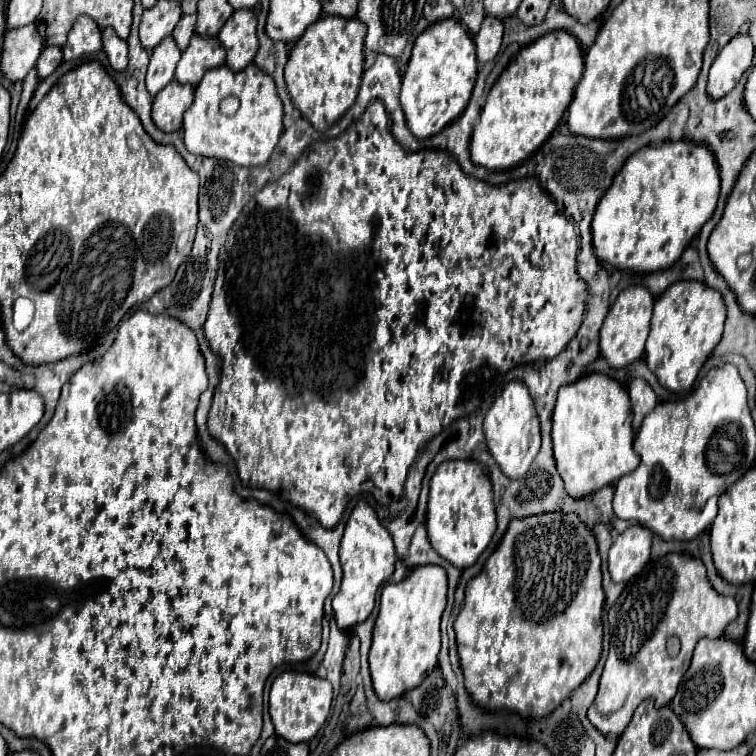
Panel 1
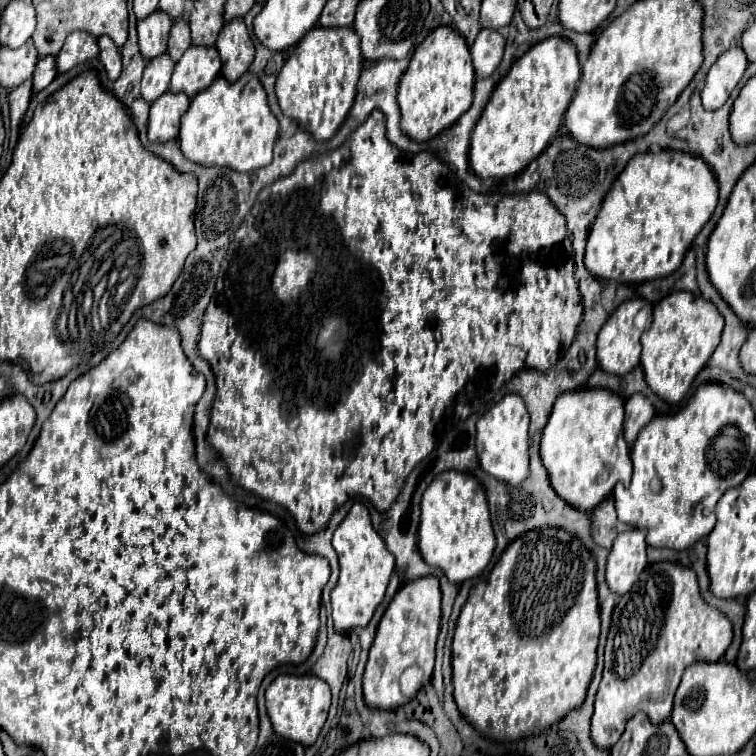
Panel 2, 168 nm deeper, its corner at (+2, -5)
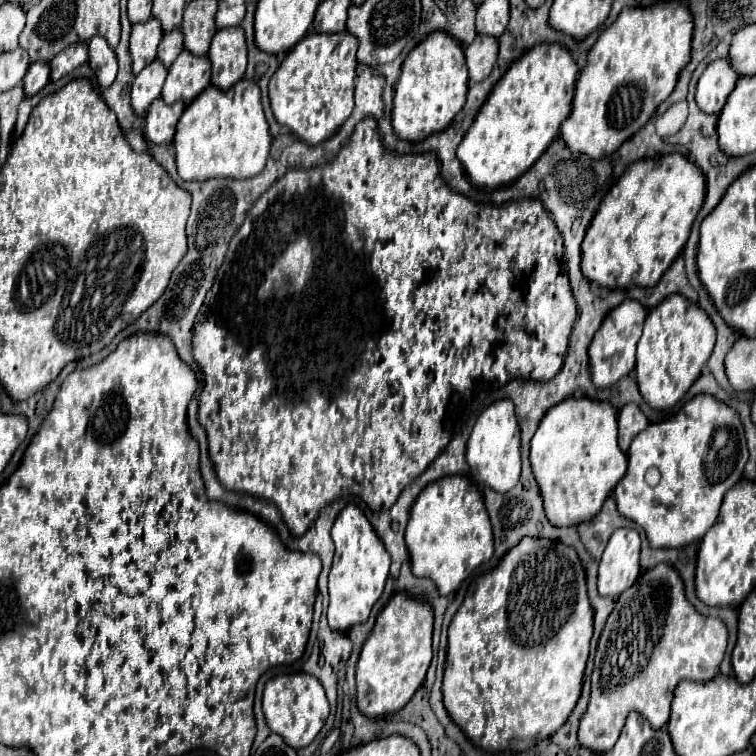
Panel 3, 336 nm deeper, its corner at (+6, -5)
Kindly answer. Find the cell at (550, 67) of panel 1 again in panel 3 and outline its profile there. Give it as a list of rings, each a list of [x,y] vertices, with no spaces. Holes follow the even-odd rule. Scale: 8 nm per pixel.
[[[538,43],[508,67],[458,147],[458,159],[474,185],[494,189],[516,181],[530,169],[568,117],[576,77],[578,65],[558,43]]]

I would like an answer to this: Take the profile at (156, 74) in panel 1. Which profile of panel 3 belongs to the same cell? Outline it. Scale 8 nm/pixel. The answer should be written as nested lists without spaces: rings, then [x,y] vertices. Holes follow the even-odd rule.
[[[154,59],[150,65],[146,65],[134,79],[132,85],[132,109],[138,115],[144,115],[148,105],[160,97],[162,85],[166,79],[166,67]]]

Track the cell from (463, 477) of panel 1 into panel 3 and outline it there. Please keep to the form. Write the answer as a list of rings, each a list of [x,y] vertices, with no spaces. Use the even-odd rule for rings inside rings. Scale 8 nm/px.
[[[460,475],[442,477],[424,487],[418,495],[406,527],[406,545],[412,571],[418,577],[434,579],[440,595],[448,595],[484,561],[494,555],[490,517],[474,483]]]

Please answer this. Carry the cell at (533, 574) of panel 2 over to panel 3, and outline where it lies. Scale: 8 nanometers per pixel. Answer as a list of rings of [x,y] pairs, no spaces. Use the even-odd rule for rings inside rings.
[[[524,537],[516,547],[512,547],[498,567],[485,572],[477,577],[471,584],[464,603],[456,611],[456,615],[450,621],[448,627],[448,655],[446,655],[446,669],[444,669],[444,683],[442,683],[442,695],[444,695],[444,707],[454,719],[454,723],[472,739],[474,745],[482,747],[484,751],[526,751],[534,747],[538,741],[548,739],[554,735],[568,715],[574,711],[576,701],[582,691],[582,679],[584,679],[584,669],[588,661],[588,645],[592,639],[592,623],[594,623],[594,613],[588,603],[588,591],[586,591],[586,573],[584,567],[574,551],[574,547],[568,547],[560,541],[550,541],[550,539],[538,539],[538,537]]]

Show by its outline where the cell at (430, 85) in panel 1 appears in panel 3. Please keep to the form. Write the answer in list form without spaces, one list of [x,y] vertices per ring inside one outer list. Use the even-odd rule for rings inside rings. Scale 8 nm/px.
[[[444,31],[430,33],[408,53],[402,63],[402,73],[394,87],[394,133],[406,141],[422,141],[428,135],[446,129],[446,125],[450,125],[450,121],[464,107],[466,93],[468,73],[462,45]]]

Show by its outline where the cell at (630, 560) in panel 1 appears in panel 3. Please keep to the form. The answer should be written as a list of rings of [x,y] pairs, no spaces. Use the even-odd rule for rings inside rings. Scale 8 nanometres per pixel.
[[[616,529],[604,549],[598,571],[598,593],[616,599],[640,573],[640,535],[634,529]]]

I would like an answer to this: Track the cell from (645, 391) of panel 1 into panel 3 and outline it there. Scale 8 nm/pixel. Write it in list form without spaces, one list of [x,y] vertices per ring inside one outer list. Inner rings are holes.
[[[628,403],[618,413],[618,427],[620,427],[620,433],[618,433],[620,449],[628,451],[630,441],[648,427],[648,419],[636,403]]]

